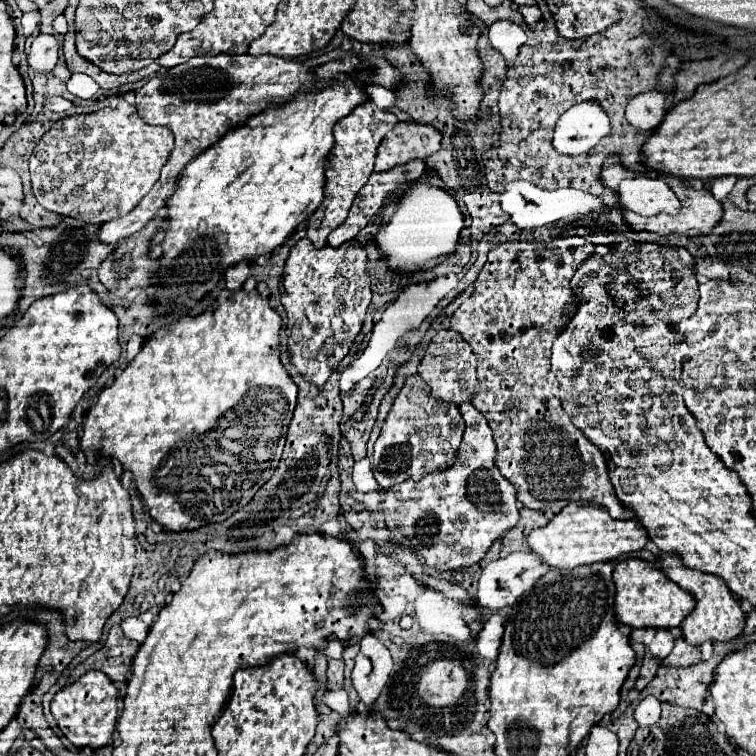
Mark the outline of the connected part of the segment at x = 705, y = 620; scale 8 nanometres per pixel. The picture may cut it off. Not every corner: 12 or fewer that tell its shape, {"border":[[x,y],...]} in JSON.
{"border":[[679,556],[657,566],[691,592],[695,610],[683,638],[729,642],[743,634],[745,612],[713,574],[691,570]]}

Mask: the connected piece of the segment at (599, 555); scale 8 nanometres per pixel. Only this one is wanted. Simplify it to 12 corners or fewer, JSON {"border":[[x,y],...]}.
{"border":[[569,504],[527,538],[551,568],[643,550],[647,530]]}

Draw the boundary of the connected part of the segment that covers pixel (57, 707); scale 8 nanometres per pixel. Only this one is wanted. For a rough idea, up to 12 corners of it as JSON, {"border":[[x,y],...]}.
{"border":[[91,670],[59,690],[51,712],[77,748],[111,744],[119,702]]}

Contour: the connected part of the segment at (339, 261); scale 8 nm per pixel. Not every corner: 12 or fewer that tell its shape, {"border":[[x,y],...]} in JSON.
{"border":[[299,240],[281,278],[293,366],[323,386],[371,304],[357,242]]}

